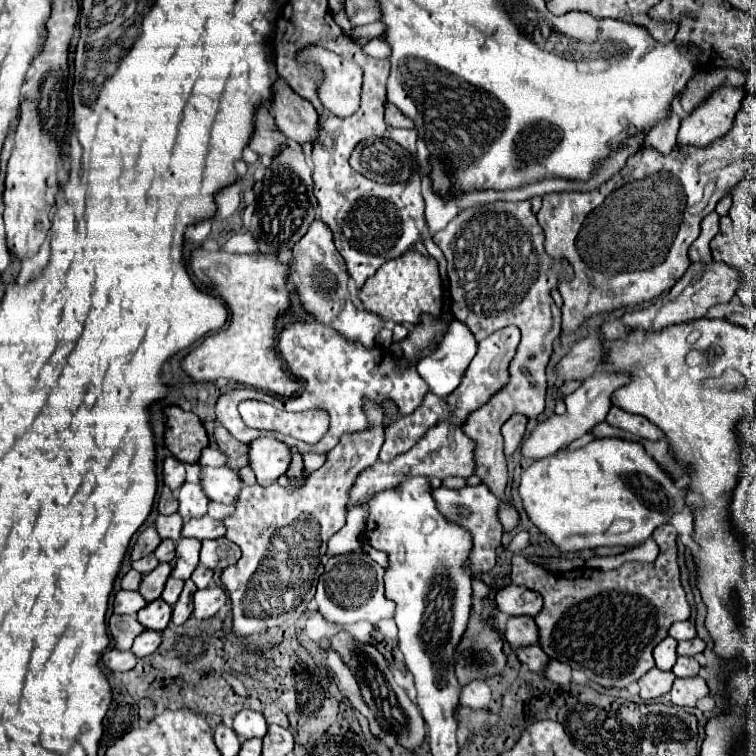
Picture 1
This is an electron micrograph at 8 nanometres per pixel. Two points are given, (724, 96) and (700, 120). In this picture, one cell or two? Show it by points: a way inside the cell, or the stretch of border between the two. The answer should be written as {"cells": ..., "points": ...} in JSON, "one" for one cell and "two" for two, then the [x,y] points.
{"cells":"one","points":[[717,98],[696,119]]}

